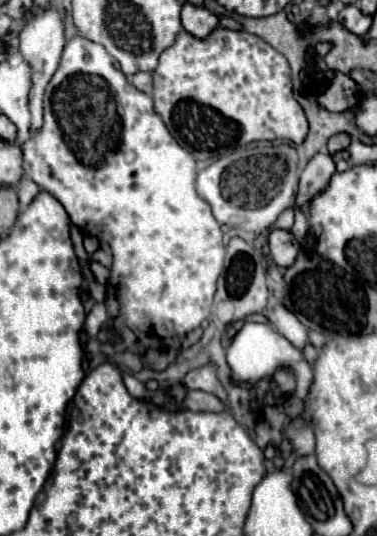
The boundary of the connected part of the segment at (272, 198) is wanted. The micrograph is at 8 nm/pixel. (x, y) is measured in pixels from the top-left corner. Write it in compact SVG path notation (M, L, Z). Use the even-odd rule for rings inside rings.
M282 142L254 148L244 146L200 170L196 190L212 206L214 218L220 224L260 234L268 232L276 224L278 216L292 208L298 178L298 152L292 144Z

